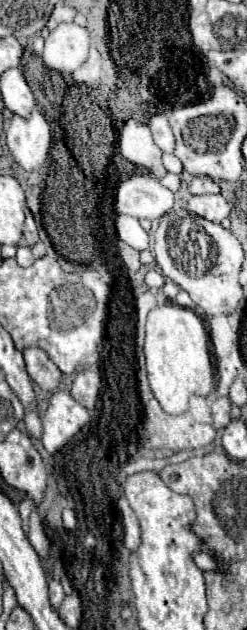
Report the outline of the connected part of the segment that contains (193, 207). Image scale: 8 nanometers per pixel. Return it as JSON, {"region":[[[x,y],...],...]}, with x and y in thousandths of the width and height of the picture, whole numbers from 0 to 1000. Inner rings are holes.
{"region":[[[818,308],[818,311],[769,311],[753,330],[769,340],[818,343],[850,352],[899,352],[923,343],[931,324],[899,308]]]}

